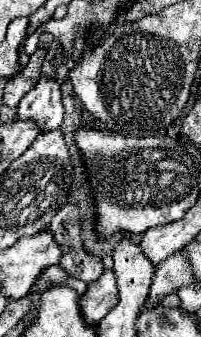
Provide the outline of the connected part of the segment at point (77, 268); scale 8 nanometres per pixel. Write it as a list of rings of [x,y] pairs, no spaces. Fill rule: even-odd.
[[[77,202],[65,204],[51,220],[49,230],[57,236],[63,258],[59,262],[71,276],[93,282],[103,272],[103,262],[99,256],[89,254],[81,242],[81,210]]]

